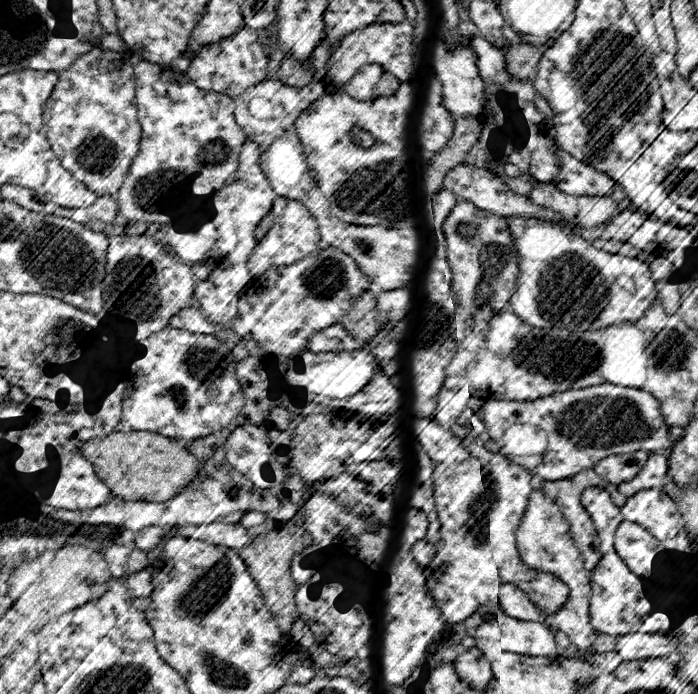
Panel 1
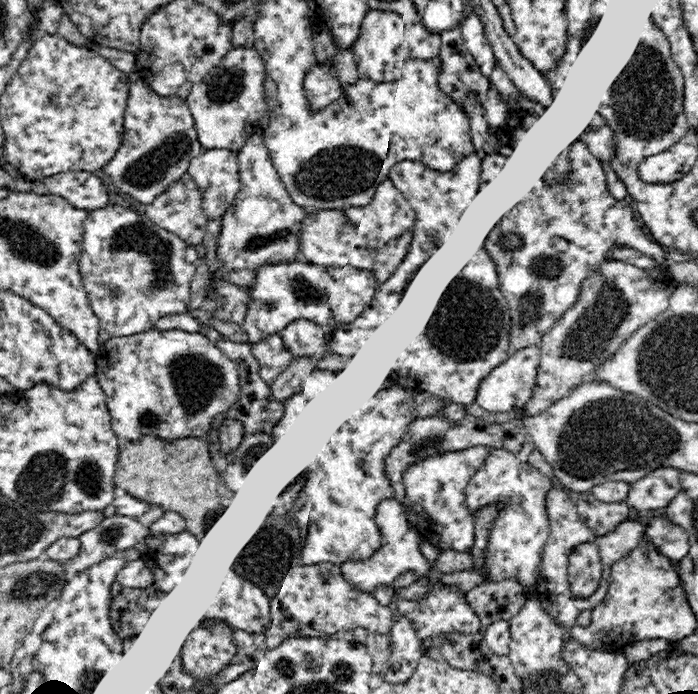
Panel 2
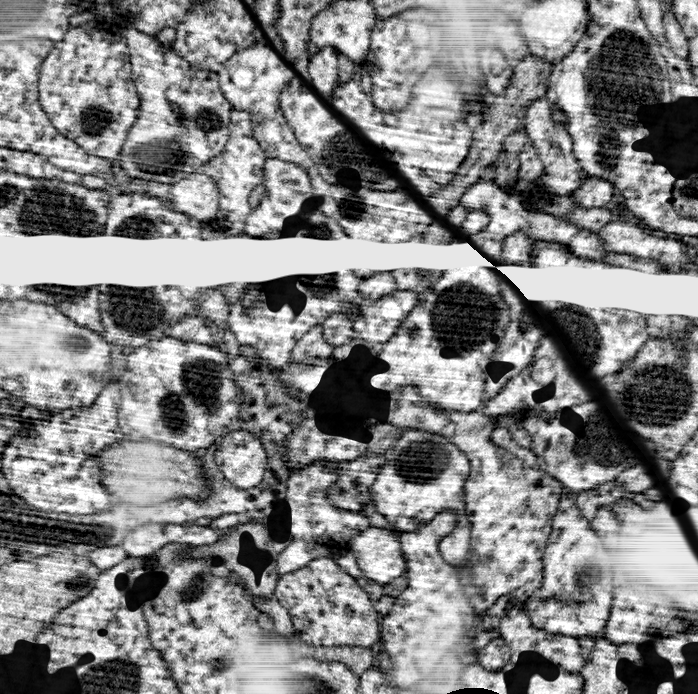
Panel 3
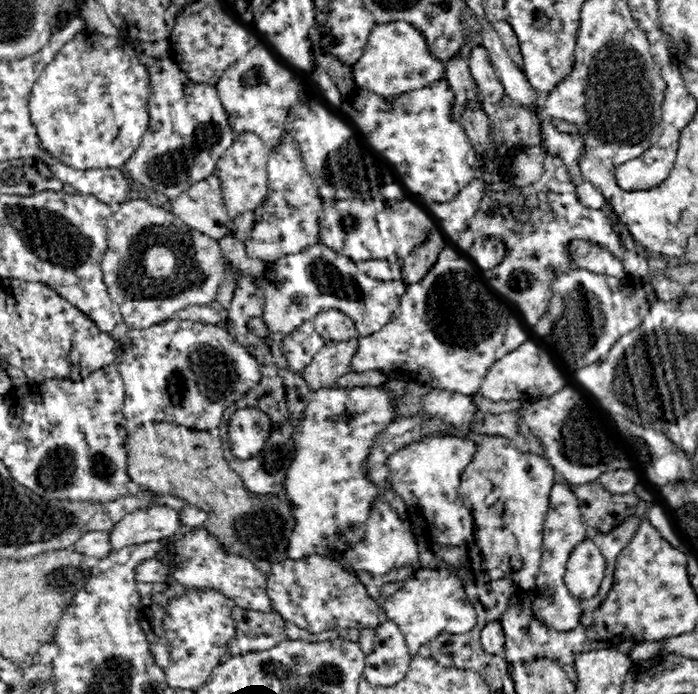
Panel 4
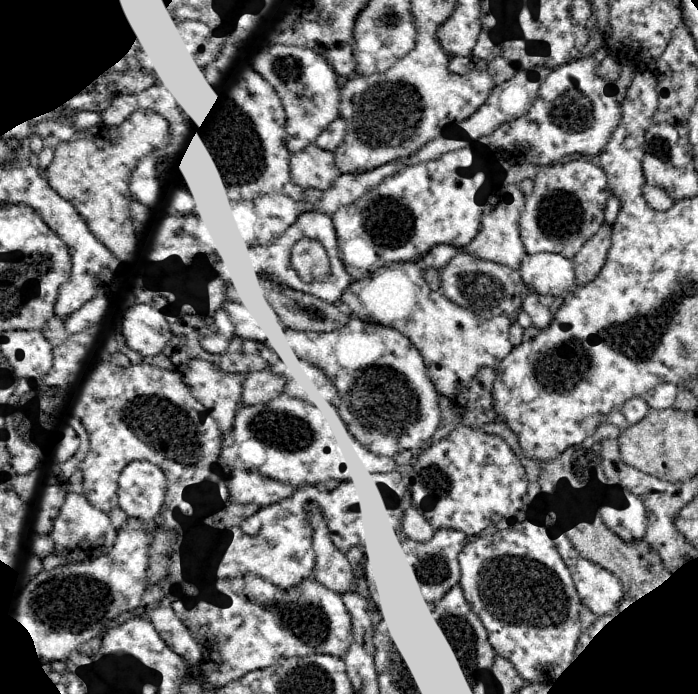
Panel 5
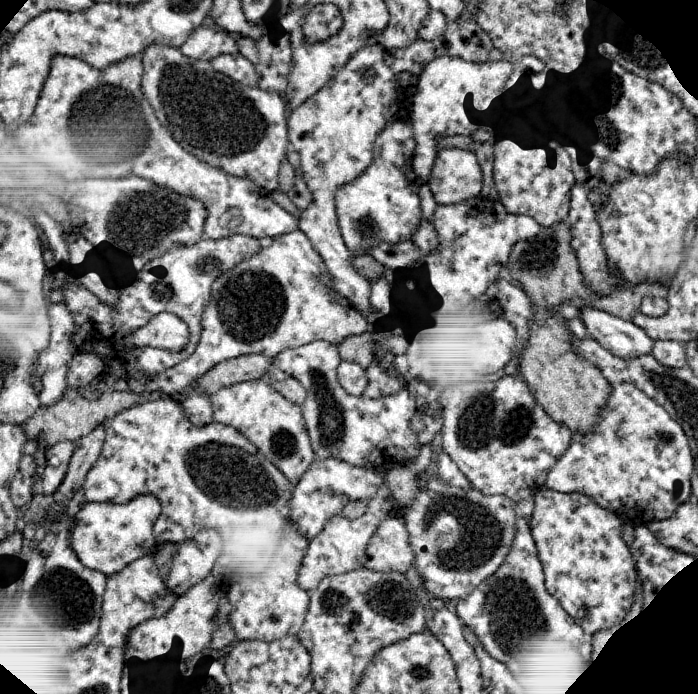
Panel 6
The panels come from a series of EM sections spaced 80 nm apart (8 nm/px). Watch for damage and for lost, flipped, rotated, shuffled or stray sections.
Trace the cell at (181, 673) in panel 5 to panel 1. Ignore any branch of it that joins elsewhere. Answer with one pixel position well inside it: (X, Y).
(224, 17)

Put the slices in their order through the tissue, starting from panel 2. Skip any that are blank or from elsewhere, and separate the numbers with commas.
2, 4, 6, 3, 1, 5

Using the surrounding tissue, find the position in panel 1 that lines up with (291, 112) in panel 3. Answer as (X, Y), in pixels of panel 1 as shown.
(305, 145)

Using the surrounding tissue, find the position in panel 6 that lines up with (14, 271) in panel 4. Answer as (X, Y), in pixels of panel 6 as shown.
(567, 618)

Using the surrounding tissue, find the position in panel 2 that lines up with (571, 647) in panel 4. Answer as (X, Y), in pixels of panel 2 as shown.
(574, 648)

